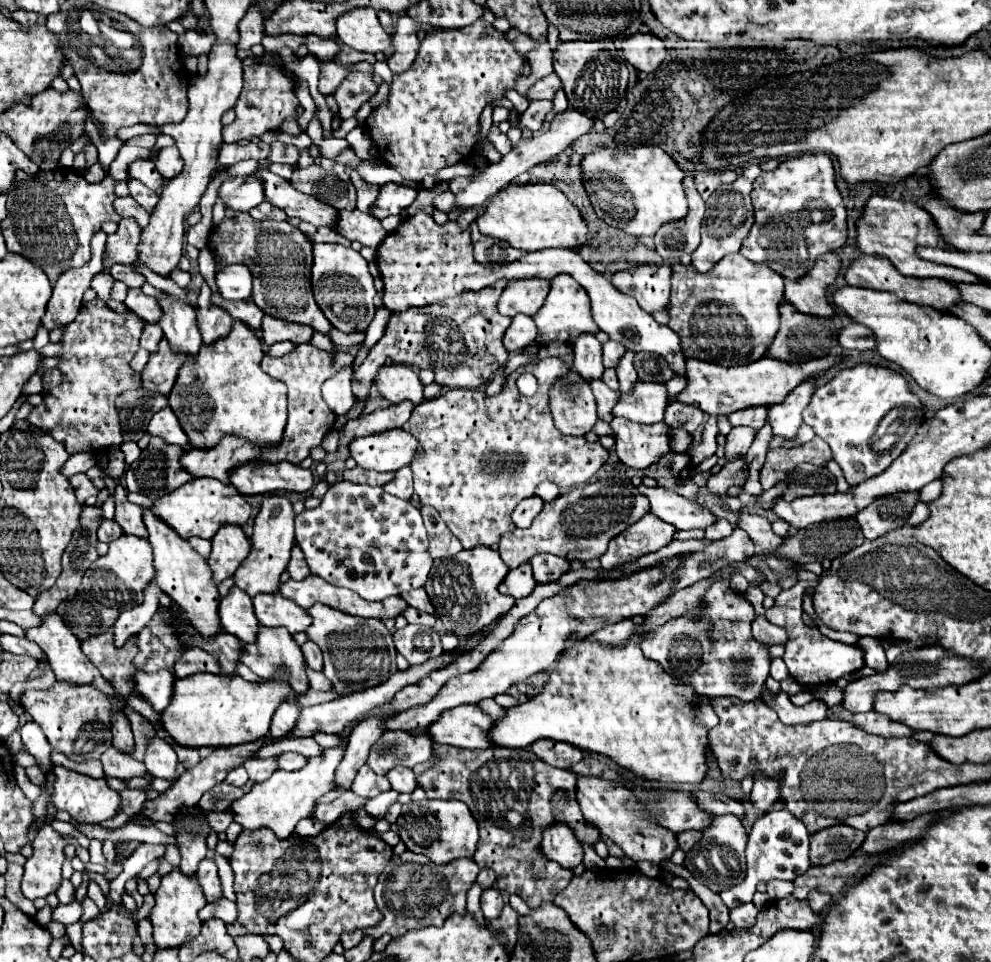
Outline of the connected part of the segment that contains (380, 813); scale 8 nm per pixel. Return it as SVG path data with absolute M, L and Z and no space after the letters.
M386 791L386 793L380 793L378 797L374 797L374 799L370 799L368 803L366 803L366 811L372 815L372 817L384 817L386 815L386 811L388 811L388 807L392 805L392 803L396 803L396 799L398 799L398 791Z

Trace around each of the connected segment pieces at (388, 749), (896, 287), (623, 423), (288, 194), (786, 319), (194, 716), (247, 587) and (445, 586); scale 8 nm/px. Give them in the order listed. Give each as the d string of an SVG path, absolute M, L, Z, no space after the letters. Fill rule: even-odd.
M384 731L384 735L372 745L372 757L368 765L386 775L392 767L414 767L428 761L432 755L432 741L428 735L412 735L408 731Z
M860 255L858 259L854 259L850 263L850 267L844 273L844 279L852 287L868 287L868 289L878 289L878 291L890 291L890 293L898 295L900 299L904 299L908 303L930 305L930 307L936 307L936 309L950 309L952 305L962 301L956 287L952 287L950 283L946 283L942 279L920 279L920 277L902 275L892 267L892 263L888 263L888 259L884 259L880 255Z
M614 417L610 427L616 437L618 457L628 467L648 467L652 463L658 463L660 455L670 451L666 423L642 425L622 417Z
M266 167L258 169L258 175L264 179L264 199L274 207L286 211L288 217L298 217L312 223L314 227L334 227L338 211L332 205L322 203L312 195L300 193L292 187L290 181L270 173Z
M788 303L780 305L780 331L774 335L772 347L766 351L764 357L774 357L782 363L806 363L810 359L818 359L818 357L826 357L826 355L838 355L838 325L832 323L832 319L824 319L824 317L814 317L814 315L802 315L798 311L794 311ZM824 333L826 333L826 341L824 341ZM824 345L826 345L826 353L824 353Z
M278 669L278 679L252 683L240 675L200 673L188 679L176 679L172 703L162 711L162 727L180 745L188 747L226 747L264 739L270 729L272 715L280 703L294 697L288 687L288 671Z
M268 495L262 501L262 507L254 519L254 533L250 537L252 549L244 559L242 567L234 573L236 585L244 589L250 597L256 593L276 593L280 587L280 575L286 571L290 551L294 545L294 509L292 501L284 495Z
M490 547L462 549L460 553L456 553L456 557L434 561L432 575L428 577L424 589L432 599L432 605L436 607L436 617L444 623L444 627L458 637L468 637L500 615L506 615L516 603L512 597L498 591L498 585L506 577L506 573L508 567L500 559L498 551Z

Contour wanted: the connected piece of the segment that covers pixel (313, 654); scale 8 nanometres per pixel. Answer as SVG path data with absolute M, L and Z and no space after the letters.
M310 639L302 645L302 653L304 653L304 657L306 657L306 661L308 661L308 665L312 667L312 669L316 669L316 671L322 671L322 651L320 651L320 647L316 647L316 643L312 643Z

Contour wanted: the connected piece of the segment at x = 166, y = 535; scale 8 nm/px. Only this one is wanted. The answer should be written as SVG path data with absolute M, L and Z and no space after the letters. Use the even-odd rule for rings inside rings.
M144 507L144 525L150 533L150 545L154 551L154 567L156 567L156 583L158 587L176 601L176 605L186 613L188 621L202 633L202 635L214 635L218 633L220 619L218 619L218 601L220 593L212 579L212 569L208 567L208 561L192 549L188 539L180 539L172 527L168 527L162 519L156 519L152 515L150 507Z

